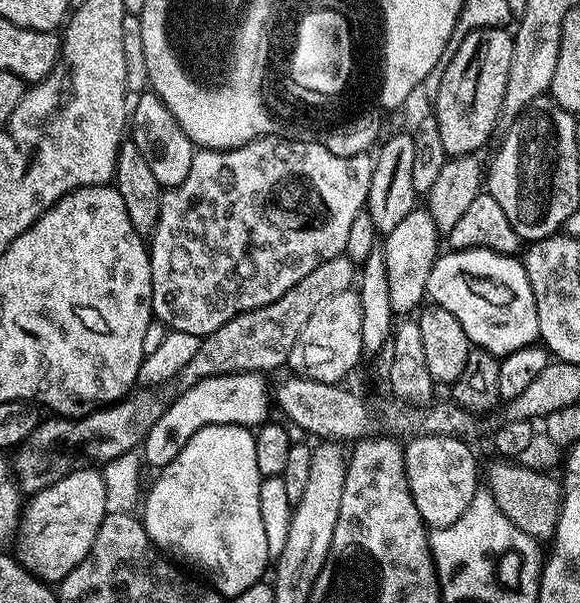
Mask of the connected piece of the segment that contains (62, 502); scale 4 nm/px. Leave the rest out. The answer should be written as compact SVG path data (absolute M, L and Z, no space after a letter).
M85 468L76 470L70 476L58 480L58 484L37 490L31 495L32 504L27 505L22 520L22 534L24 530L24 546L28 549L26 565L42 582L58 584L70 573L76 565L90 552L94 544L94 536L98 536L98 528L102 524L106 508L106 484L104 475L99 469Z

